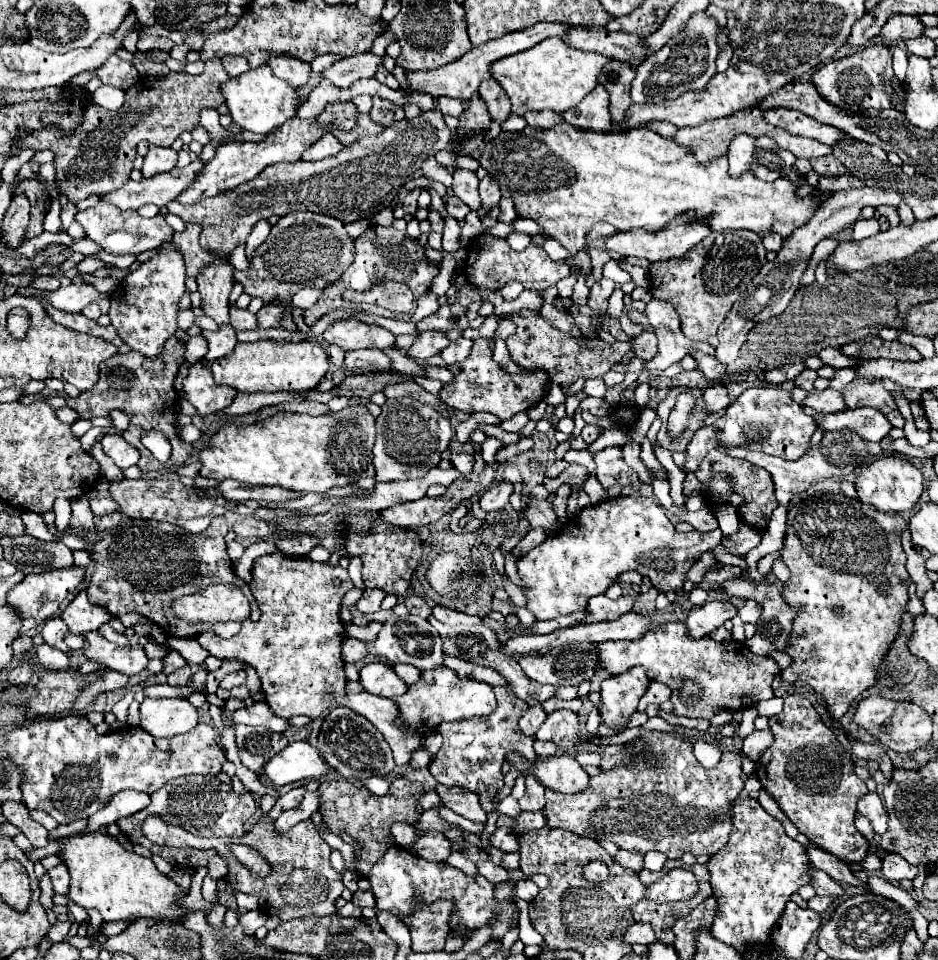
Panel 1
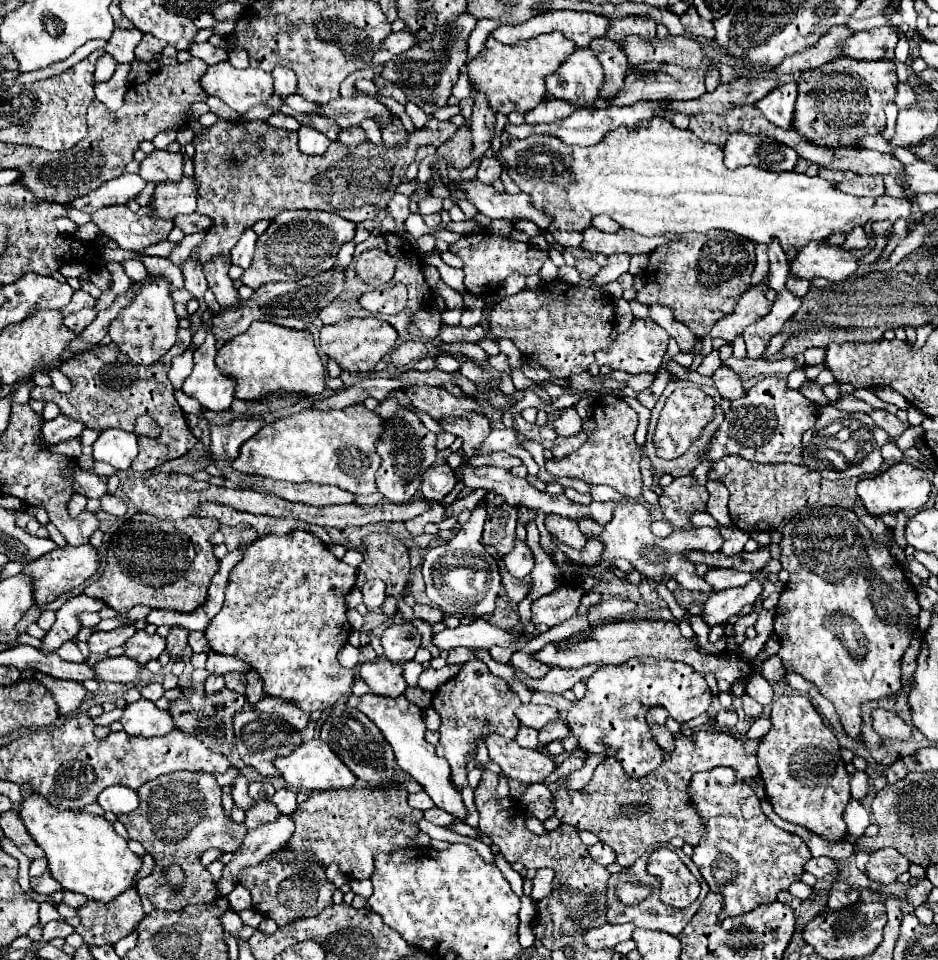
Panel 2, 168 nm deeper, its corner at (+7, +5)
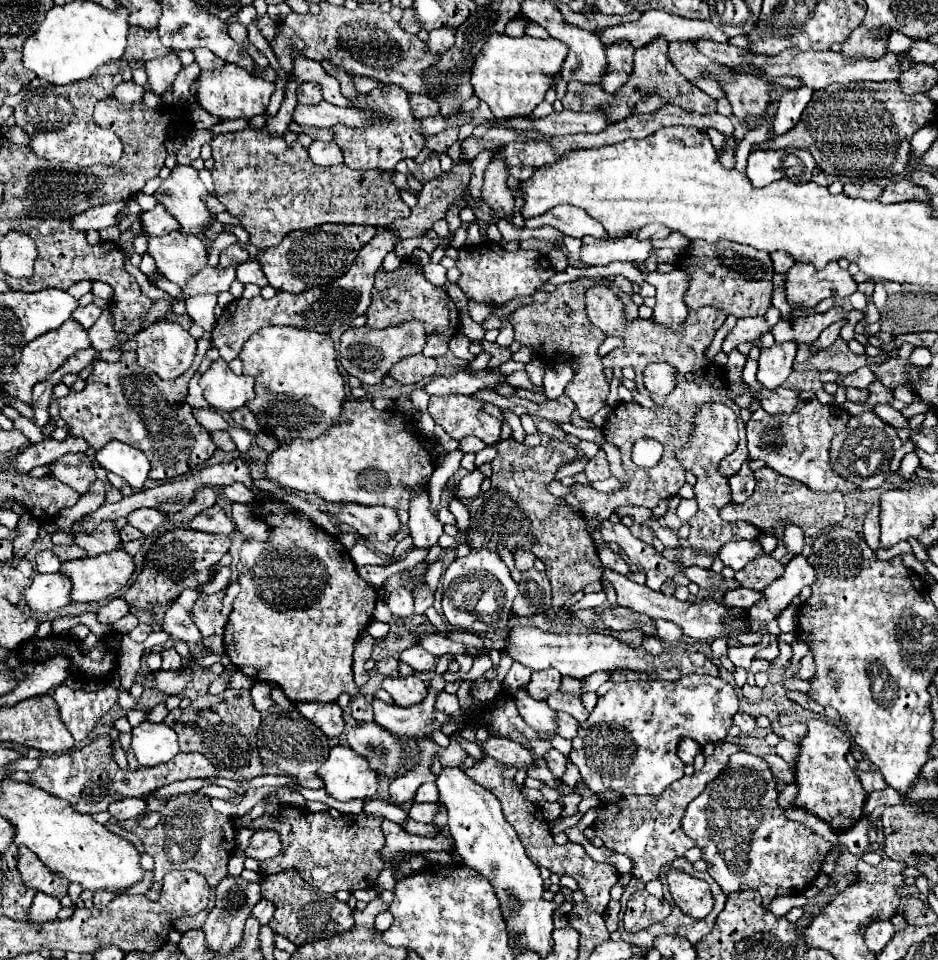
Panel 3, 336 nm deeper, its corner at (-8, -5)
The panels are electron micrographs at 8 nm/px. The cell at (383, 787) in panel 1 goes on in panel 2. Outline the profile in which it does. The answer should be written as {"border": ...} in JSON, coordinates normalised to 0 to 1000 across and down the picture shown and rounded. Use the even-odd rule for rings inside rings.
{"border":[[[330,771],[318,777],[309,788],[294,790],[294,800],[301,804],[303,813],[320,823],[354,823],[354,821],[375,821],[377,806],[375,802],[352,781],[352,777],[343,771]]]}

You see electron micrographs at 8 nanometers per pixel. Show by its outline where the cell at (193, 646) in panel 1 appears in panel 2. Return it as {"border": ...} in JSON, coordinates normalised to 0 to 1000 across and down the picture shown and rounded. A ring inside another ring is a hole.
{"border":[[[149,656],[134,669],[134,683],[145,685],[147,692],[154,694],[158,688],[166,688],[175,677],[175,673],[177,673],[177,667],[173,663],[168,660],[160,663],[154,656]]]}

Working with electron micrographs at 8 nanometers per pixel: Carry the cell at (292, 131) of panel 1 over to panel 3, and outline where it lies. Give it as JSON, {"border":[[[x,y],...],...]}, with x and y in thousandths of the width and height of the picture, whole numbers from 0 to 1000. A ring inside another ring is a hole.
{"border":[[[167,213],[163,219],[157,219],[150,223],[152,240],[159,246],[176,246],[191,238],[191,231],[184,229],[184,225],[174,217],[174,213]]]}

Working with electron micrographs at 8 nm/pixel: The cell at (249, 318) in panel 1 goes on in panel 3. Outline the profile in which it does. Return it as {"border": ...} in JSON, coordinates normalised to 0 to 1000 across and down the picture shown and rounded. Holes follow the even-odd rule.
{"border":[[[246,254],[246,256],[242,256],[238,263],[236,263],[236,271],[233,271],[233,279],[238,279],[238,281],[242,281],[246,275],[251,275],[251,277],[255,277],[255,275],[259,275],[261,271],[265,269],[265,265],[259,260],[259,258],[255,258],[255,256],[251,256],[251,254]]]}

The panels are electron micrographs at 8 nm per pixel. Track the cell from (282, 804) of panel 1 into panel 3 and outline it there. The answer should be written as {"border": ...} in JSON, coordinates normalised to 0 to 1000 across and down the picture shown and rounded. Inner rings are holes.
{"border":[[[276,865],[268,871],[268,879],[261,885],[261,892],[268,892],[272,896],[285,896],[293,894],[293,890],[300,885],[300,875],[297,867],[293,865]]]}

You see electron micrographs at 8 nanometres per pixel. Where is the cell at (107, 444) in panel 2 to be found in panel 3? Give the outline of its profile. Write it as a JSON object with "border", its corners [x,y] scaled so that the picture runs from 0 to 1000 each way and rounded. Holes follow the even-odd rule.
{"border":[[[125,458],[110,465],[103,471],[101,479],[114,492],[129,496],[140,508],[152,508],[152,502],[157,500],[157,494],[161,488],[157,475],[148,467],[142,467]]]}

